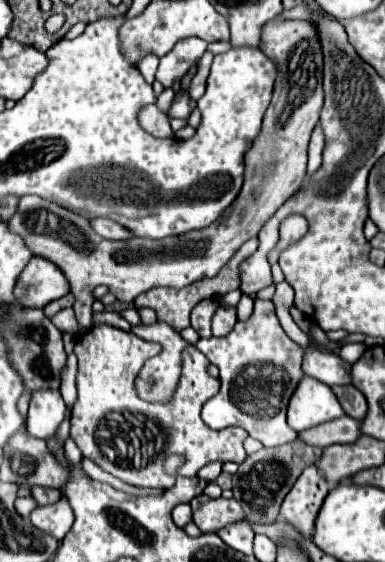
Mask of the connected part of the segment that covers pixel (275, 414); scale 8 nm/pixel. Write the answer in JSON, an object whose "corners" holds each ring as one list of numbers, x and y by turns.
{"corners":[[254,299,254,311,246,321,236,321,226,337,200,339,196,347,210,363,218,365,222,381,220,393,202,409,202,419,208,427,224,429,238,425,264,447,278,447,298,437,298,433,286,423,286,407,304,375,300,367,304,349,284,333,272,301]]}

